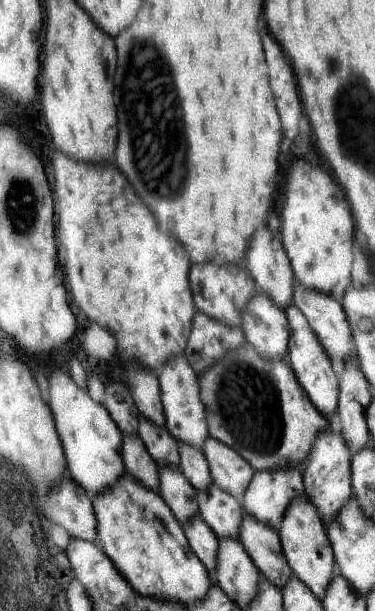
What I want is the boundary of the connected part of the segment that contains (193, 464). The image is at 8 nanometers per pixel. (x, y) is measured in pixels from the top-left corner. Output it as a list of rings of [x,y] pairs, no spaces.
[[[179,440],[176,441],[180,456],[180,472],[190,482],[190,485],[196,488],[197,492],[204,491],[212,484],[212,476],[202,449],[186,445]]]

